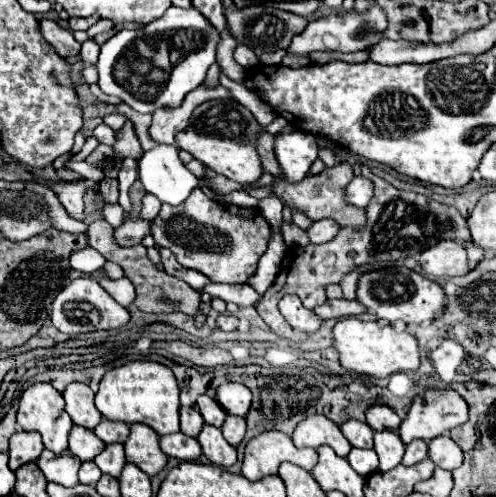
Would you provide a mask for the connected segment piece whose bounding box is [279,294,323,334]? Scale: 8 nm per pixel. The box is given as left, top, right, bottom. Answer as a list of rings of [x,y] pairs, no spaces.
[[[287,294],[279,300],[279,312],[293,328],[297,328],[301,332],[307,332],[307,334],[319,330],[319,326],[323,322],[319,316],[315,316],[313,310],[305,308],[301,304],[299,296],[293,296],[293,294]]]

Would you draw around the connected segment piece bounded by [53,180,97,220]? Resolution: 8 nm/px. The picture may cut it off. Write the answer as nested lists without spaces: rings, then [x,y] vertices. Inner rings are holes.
[[[77,180],[77,182],[57,182],[53,186],[53,192],[63,200],[67,212],[73,216],[73,218],[79,218],[81,220],[81,194],[91,188],[95,190],[97,188],[97,182],[91,182],[91,180]]]

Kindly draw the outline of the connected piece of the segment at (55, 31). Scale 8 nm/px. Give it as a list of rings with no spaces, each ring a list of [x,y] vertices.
[[[41,20],[39,22],[39,30],[41,30],[43,38],[57,50],[59,56],[67,58],[67,56],[77,56],[79,54],[81,44],[73,38],[71,30],[63,30],[53,20]]]

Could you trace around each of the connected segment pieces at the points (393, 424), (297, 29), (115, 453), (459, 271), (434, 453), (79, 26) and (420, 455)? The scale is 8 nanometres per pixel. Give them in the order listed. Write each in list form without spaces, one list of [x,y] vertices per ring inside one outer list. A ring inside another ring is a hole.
[[[383,404],[371,406],[365,412],[365,416],[367,416],[367,424],[373,430],[393,430],[393,432],[397,432],[397,428],[401,424],[401,418],[395,414],[395,410],[391,410],[389,406],[383,406]]]
[[[229,6],[229,8],[225,8],[225,20],[227,20],[227,30],[231,32],[231,36],[239,44],[245,44],[247,48],[251,48],[257,54],[257,58],[265,52],[275,52],[279,48],[287,48],[291,38],[301,34],[307,26],[307,18],[301,18],[301,16],[285,12],[285,10],[269,8],[269,6],[249,6],[249,8]]]
[[[107,444],[105,450],[95,458],[97,466],[101,468],[101,472],[117,478],[125,466],[125,454],[123,454],[123,446],[121,444]]]
[[[441,240],[435,246],[421,252],[419,264],[423,266],[429,278],[437,278],[437,276],[451,278],[451,276],[463,276],[469,272],[467,252],[463,244],[455,240]]]
[[[443,434],[443,436],[437,436],[437,438],[429,440],[429,458],[439,468],[455,470],[463,462],[463,452],[447,434]]]
[[[89,16],[89,18],[69,18],[69,28],[71,30],[87,30],[89,26],[93,26],[99,18],[97,16]]]
[[[413,440],[407,448],[405,448],[405,456],[403,456],[403,462],[405,466],[411,466],[411,464],[417,464],[419,460],[423,460],[427,456],[427,444],[425,440]]]

